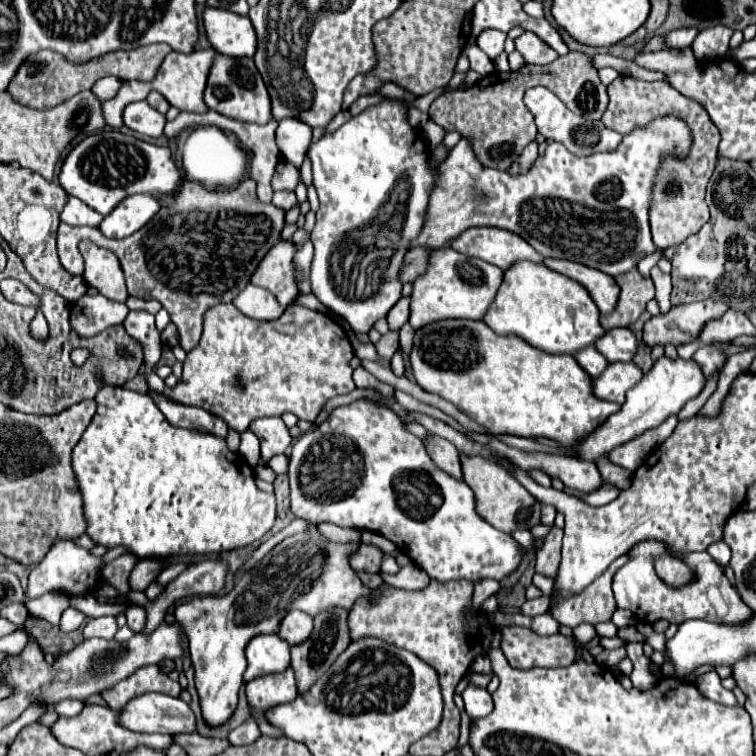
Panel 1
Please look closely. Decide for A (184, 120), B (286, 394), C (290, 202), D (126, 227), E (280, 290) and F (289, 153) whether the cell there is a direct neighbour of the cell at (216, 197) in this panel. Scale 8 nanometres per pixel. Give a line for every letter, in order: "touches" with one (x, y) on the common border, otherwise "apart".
A: touches (255, 191)
B: touches (202, 322)
C: touches (278, 207)
D: touches (130, 234)
E: touches (262, 258)
F: apart

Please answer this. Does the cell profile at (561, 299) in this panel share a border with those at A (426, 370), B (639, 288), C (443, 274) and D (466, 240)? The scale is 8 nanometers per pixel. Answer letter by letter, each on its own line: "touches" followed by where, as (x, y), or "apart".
A: touches (523, 340)
B: touches (599, 322)
C: touches (494, 296)
D: touches (520, 260)

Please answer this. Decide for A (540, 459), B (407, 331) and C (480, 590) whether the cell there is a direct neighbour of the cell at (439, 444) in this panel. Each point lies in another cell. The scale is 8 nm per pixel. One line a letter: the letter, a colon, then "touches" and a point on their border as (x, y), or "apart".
A: apart
B: apart
C: apart

